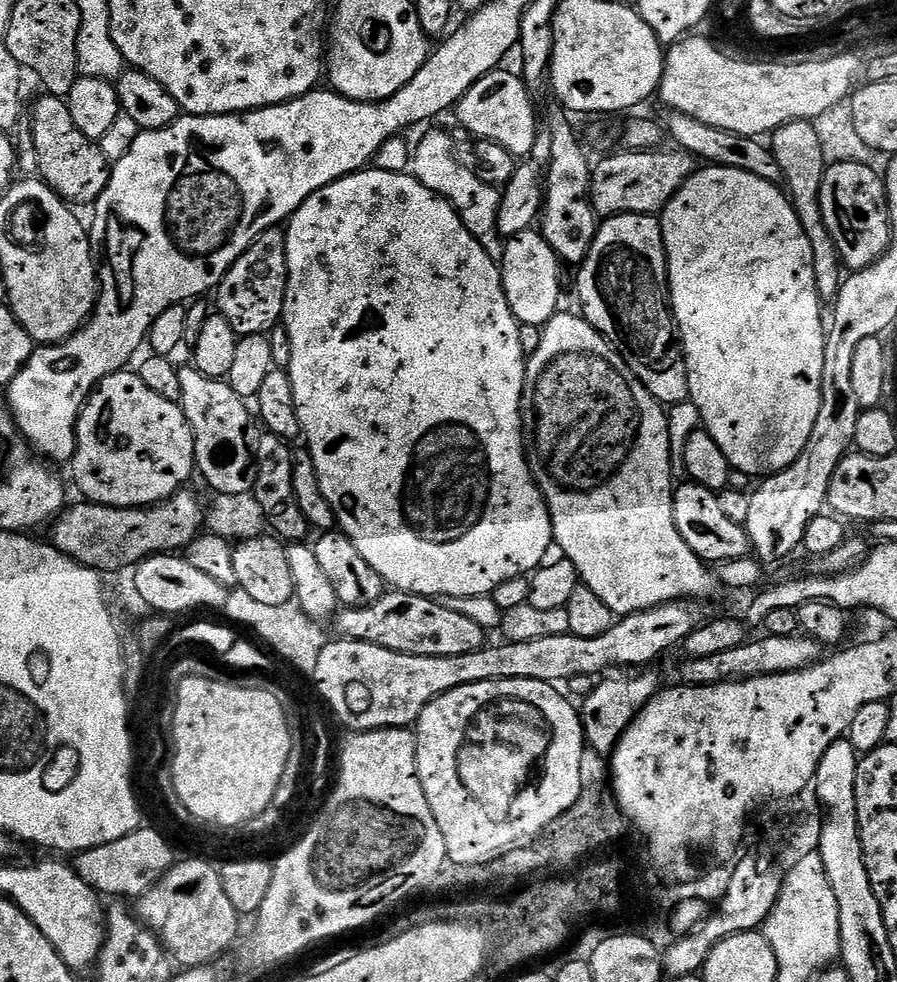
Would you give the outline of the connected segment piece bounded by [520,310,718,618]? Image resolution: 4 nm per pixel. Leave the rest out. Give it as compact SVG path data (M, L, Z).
M565 310L557 311L556 315L543 325L538 350L527 357L524 366L524 393L520 403L520 424L524 428L524 456L528 460L528 468L532 471L532 477L540 487L544 501L548 504L550 518L552 519L552 538L557 549L561 548L563 559L570 561L580 575L581 581L617 617L631 616L634 612L645 612L648 608L656 608L659 604L671 604L673 602L704 602L715 588L718 581L713 569L705 561L699 560L686 546L682 534L678 534L678 526L674 522L674 510L672 509L672 494L674 491L674 479L671 474L671 444L670 434L667 432L668 413L665 405L642 386L642 382L626 366L624 359L616 352L615 346L605 336L598 334L594 326L585 320L583 315L571 316Z

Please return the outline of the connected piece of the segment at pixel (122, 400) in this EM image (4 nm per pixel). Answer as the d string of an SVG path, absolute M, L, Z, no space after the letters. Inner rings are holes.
M121 370L101 380L93 388L91 396L85 402L83 410L80 411L80 416L76 420L76 453L72 455L71 468L72 476L76 479L76 484L80 487L81 494L84 495L81 497L85 501L104 504L107 508L150 508L153 504L160 504L162 501L170 499L175 492L181 491L187 485L184 483L191 478L192 472L194 476L194 469L196 468L194 434L190 430L183 408L177 401L162 398L162 394L154 394L154 390L147 388L146 382L142 382L142 378L135 371Z

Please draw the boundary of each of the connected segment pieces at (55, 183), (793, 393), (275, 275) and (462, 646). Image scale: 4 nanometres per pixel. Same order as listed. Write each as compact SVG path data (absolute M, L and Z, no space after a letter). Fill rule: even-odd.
M47 94L41 95L41 97L41 100L33 106L32 112L30 111L34 150L38 154L38 166L40 167L39 179L43 180L61 200L69 205L95 205L96 199L102 194L102 190L106 190L108 185L108 173L110 171L108 159L102 154L97 141L86 138L86 134L82 134L82 130L78 130L78 126L74 126L74 118L70 118L68 105L61 97Z
M704 166L693 172L692 177L672 195L671 202L662 210L660 225L664 235L664 253L668 259L672 314L688 371L688 394L700 411L701 425L712 435L714 442L722 446L722 454L726 454L735 471L745 472L753 478L781 472L796 461L798 454L802 454L806 442L810 442L810 430L814 430L814 422L818 419L818 410L822 406L822 354L826 339L826 320L820 317L822 301L816 293L814 250L810 246L810 238L806 238L806 230L802 230L802 222L798 222L792 201L777 185L749 172Z
M279 227L267 228L258 239L230 266L222 278L214 297L220 303L219 315L230 322L237 337L259 336L271 333L281 323L284 315L284 299L288 285L288 259L286 258L286 236Z
M385 591L378 602L365 608L341 607L335 613L337 637L346 640L361 640L415 656L457 656L470 654L485 647L486 630L478 622L470 622L466 614L453 614L438 606L435 598L415 596L409 592Z

